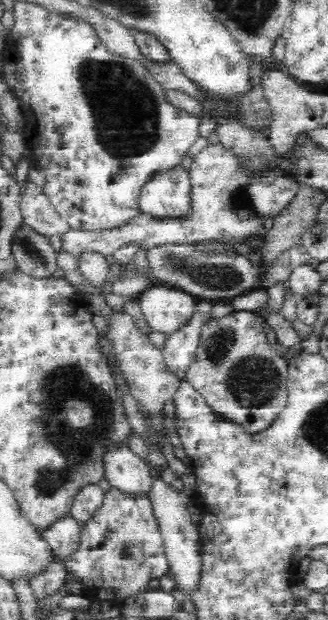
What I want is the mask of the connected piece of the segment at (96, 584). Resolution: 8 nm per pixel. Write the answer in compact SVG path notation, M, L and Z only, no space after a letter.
M110 485L104 492L103 504L91 517L79 525L79 545L77 549L63 559L67 575L81 584L81 588L87 589L87 595L100 601L113 601L113 599L125 599L148 590L148 583L153 579L160 579L168 573L165 548L162 542L160 529L158 528L153 507L148 495L133 495L125 493Z

